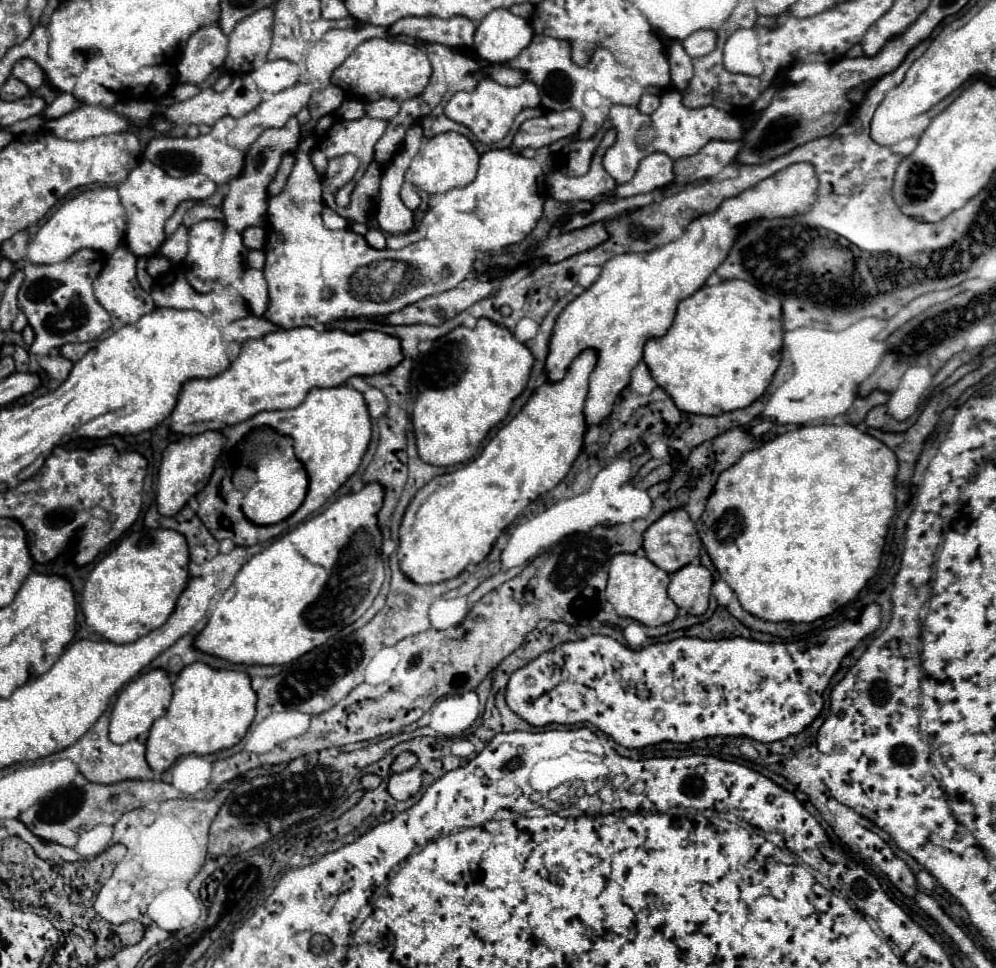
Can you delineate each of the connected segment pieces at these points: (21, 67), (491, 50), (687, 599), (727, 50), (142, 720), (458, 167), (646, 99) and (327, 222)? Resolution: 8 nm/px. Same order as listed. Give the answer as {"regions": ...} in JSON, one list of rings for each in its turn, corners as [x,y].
{"regions":[[[[30,58],[18,60],[14,64],[12,76],[16,76],[18,80],[22,80],[30,90],[36,90],[36,88],[40,88],[44,84],[44,72],[42,72],[42,68],[34,60],[30,60]]],[[[498,8],[482,18],[474,36],[474,50],[490,64],[506,64],[524,50],[534,36],[530,20]]],[[[688,564],[670,576],[668,596],[688,614],[702,616],[710,602],[712,574],[702,564]]],[[[742,28],[728,38],[724,46],[724,68],[728,72],[760,76],[762,62],[754,46],[754,36],[756,28]]],[[[150,670],[134,680],[130,680],[124,690],[118,694],[110,716],[110,740],[114,744],[124,744],[128,740],[136,740],[140,734],[146,734],[154,720],[164,716],[168,704],[172,700],[172,680],[166,670]]],[[[444,132],[440,136],[434,136],[432,140],[428,140],[418,150],[418,154],[412,158],[412,162],[408,166],[406,182],[414,184],[418,190],[424,190],[428,194],[462,188],[462,186],[468,186],[476,178],[478,160],[480,160],[480,156],[466,136],[462,136],[458,132]]],[[[644,94],[638,102],[638,110],[644,112],[644,114],[652,114],[660,104],[660,98],[658,96],[652,96],[652,94]]],[[[324,206],[324,212],[322,212],[322,218],[324,218],[324,226],[330,228],[330,230],[340,230],[340,228],[346,228],[348,226],[348,220],[344,220],[342,216],[338,216],[332,208]]]]}

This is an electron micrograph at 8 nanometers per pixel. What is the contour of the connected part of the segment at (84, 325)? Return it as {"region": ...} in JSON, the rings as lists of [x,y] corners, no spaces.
{"region":[[[80,250],[58,264],[26,264],[26,278],[18,292],[18,304],[36,332],[36,340],[30,346],[34,356],[54,354],[68,342],[96,340],[110,328],[110,314],[98,304],[92,292],[92,282],[104,268],[104,262],[106,256],[102,252]]]}

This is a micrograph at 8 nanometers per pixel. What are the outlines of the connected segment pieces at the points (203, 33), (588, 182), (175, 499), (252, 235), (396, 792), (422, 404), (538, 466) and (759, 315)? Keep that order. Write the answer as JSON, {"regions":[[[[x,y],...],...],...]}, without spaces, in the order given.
{"regions":[[[[212,24],[208,28],[200,28],[196,30],[186,48],[184,48],[184,54],[182,54],[182,60],[176,64],[176,70],[178,70],[178,82],[188,82],[188,84],[202,84],[216,68],[220,68],[226,60],[226,54],[228,54],[228,36],[224,36],[224,32],[220,32],[220,26],[218,24]]],[[[608,130],[594,154],[592,166],[588,174],[578,176],[578,178],[562,178],[560,172],[552,170],[546,176],[546,186],[552,198],[560,202],[582,202],[582,200],[592,200],[598,194],[612,194],[616,190],[616,180],[608,176],[608,172],[602,168],[602,154],[606,148],[610,148],[616,140],[614,130]]],[[[218,430],[202,432],[196,436],[184,436],[168,444],[168,448],[162,454],[162,466],[158,472],[158,490],[156,490],[156,504],[162,516],[176,516],[182,510],[182,506],[208,484],[214,470],[214,462],[220,456],[224,444],[226,438]]],[[[252,226],[244,230],[244,246],[246,248],[262,248],[266,242],[266,230]]],[[[412,768],[400,774],[392,774],[388,780],[388,792],[394,800],[408,800],[420,790],[420,784],[422,784],[422,772],[418,768]]],[[[480,318],[476,328],[458,326],[426,352],[412,374],[418,388],[412,406],[418,454],[426,464],[456,466],[468,462],[488,432],[506,418],[512,402],[524,392],[534,356],[504,326]]],[[[582,350],[580,356],[572,360],[566,376],[558,382],[544,382],[526,402],[526,406],[518,412],[518,416],[514,416],[506,426],[502,426],[488,442],[488,446],[474,460],[470,460],[470,464],[450,474],[436,476],[432,482],[428,482],[422,490],[416,492],[400,526],[398,560],[400,570],[408,578],[412,578],[416,584],[436,584],[458,576],[470,564],[482,562],[490,554],[502,530],[540,494],[560,484],[584,444],[584,434],[588,430],[584,418],[584,402],[588,394],[588,376],[594,370],[596,360],[596,350]]],[[[724,280],[716,286],[702,286],[698,292],[678,304],[678,312],[670,330],[662,338],[648,340],[644,346],[644,364],[648,366],[652,378],[670,394],[682,412],[716,416],[722,412],[746,408],[768,388],[780,364],[782,338],[772,336],[768,302],[758,294],[750,294],[750,290],[758,288],[744,280]]]]}

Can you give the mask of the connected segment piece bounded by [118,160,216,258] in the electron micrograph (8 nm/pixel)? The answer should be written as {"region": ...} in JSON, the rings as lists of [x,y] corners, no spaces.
{"region":[[[142,160],[130,172],[130,176],[118,186],[118,194],[120,194],[122,206],[126,210],[126,246],[128,246],[128,250],[138,258],[148,258],[150,254],[156,254],[158,248],[162,246],[162,242],[166,240],[164,222],[174,214],[178,204],[184,200],[204,200],[204,198],[212,196],[214,190],[216,190],[216,184],[212,184],[212,180],[208,180],[208,176],[204,176],[204,174],[172,178],[156,164]]]}

